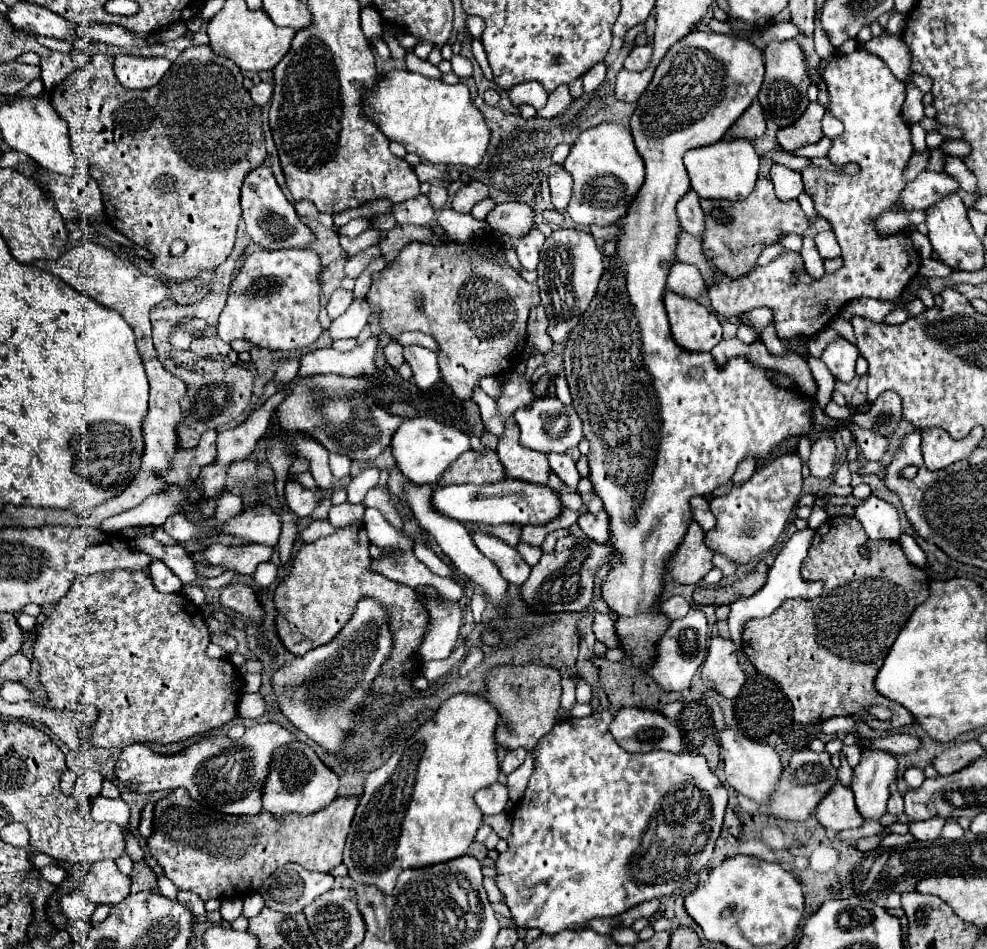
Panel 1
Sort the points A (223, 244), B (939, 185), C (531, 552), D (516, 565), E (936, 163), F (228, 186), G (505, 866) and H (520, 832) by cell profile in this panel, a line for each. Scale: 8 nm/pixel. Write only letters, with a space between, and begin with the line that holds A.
A F
B
C
D
E
G H

